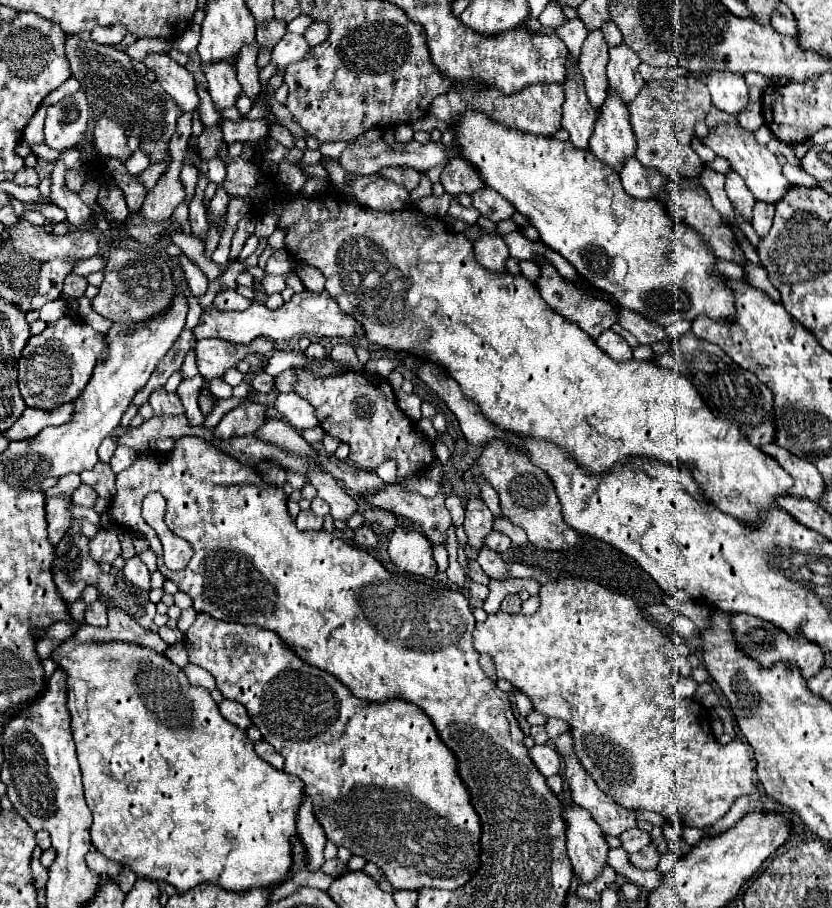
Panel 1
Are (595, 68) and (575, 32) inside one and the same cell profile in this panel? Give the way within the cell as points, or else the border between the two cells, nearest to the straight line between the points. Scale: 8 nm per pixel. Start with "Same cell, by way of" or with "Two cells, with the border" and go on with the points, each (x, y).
Two cells, with the border (577, 60), (580, 56), (582, 45), (584, 44), (586, 37), (588, 36), (589, 30)

